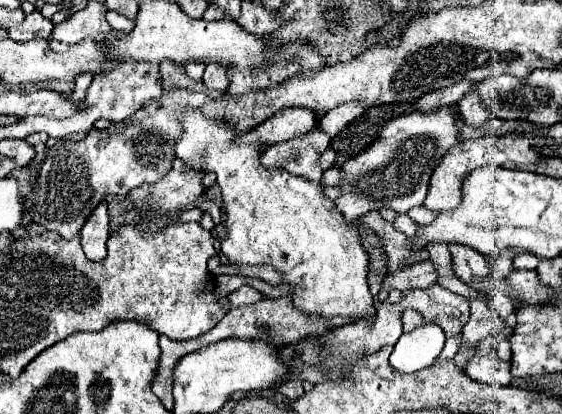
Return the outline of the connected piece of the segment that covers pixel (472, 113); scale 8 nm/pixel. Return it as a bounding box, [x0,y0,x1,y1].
[437,91,487,127]

